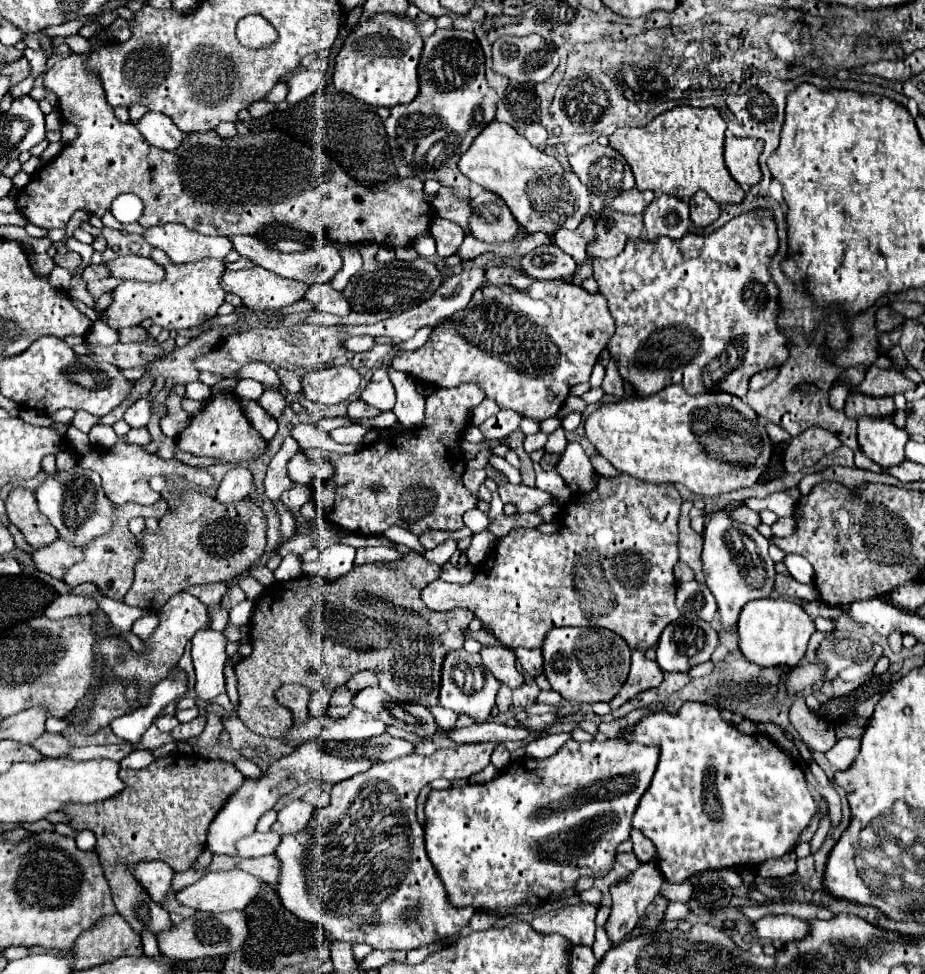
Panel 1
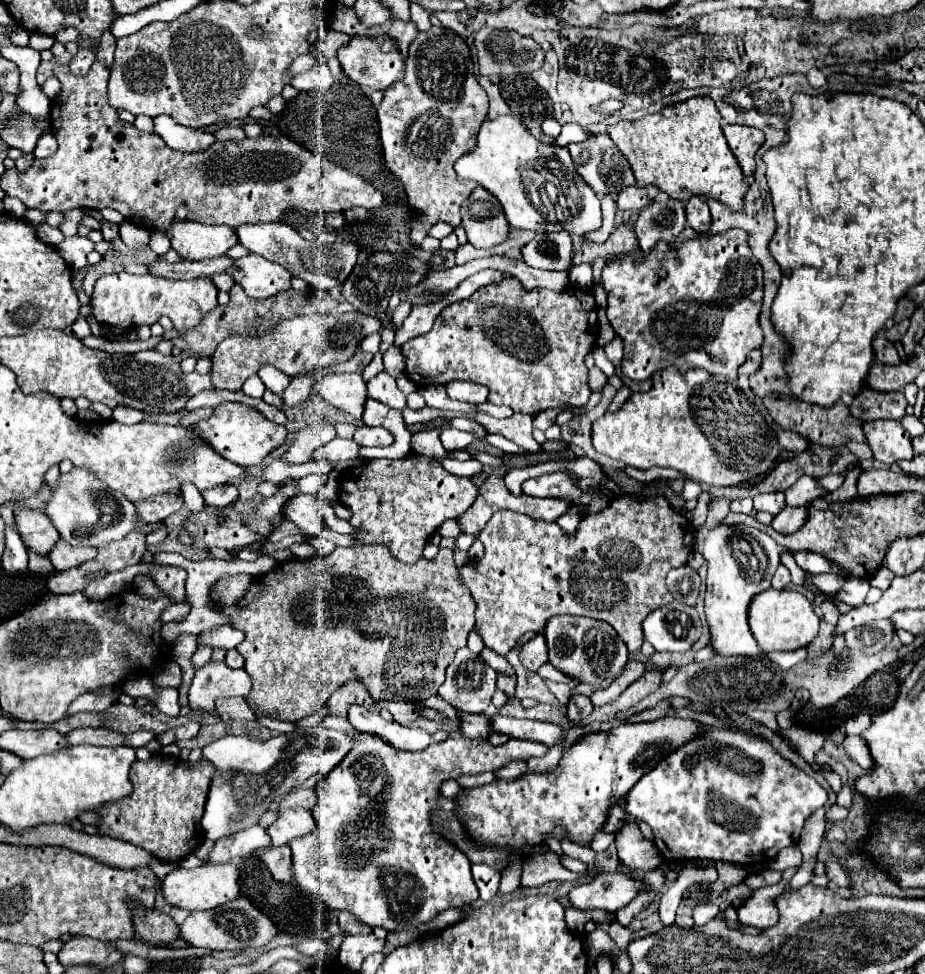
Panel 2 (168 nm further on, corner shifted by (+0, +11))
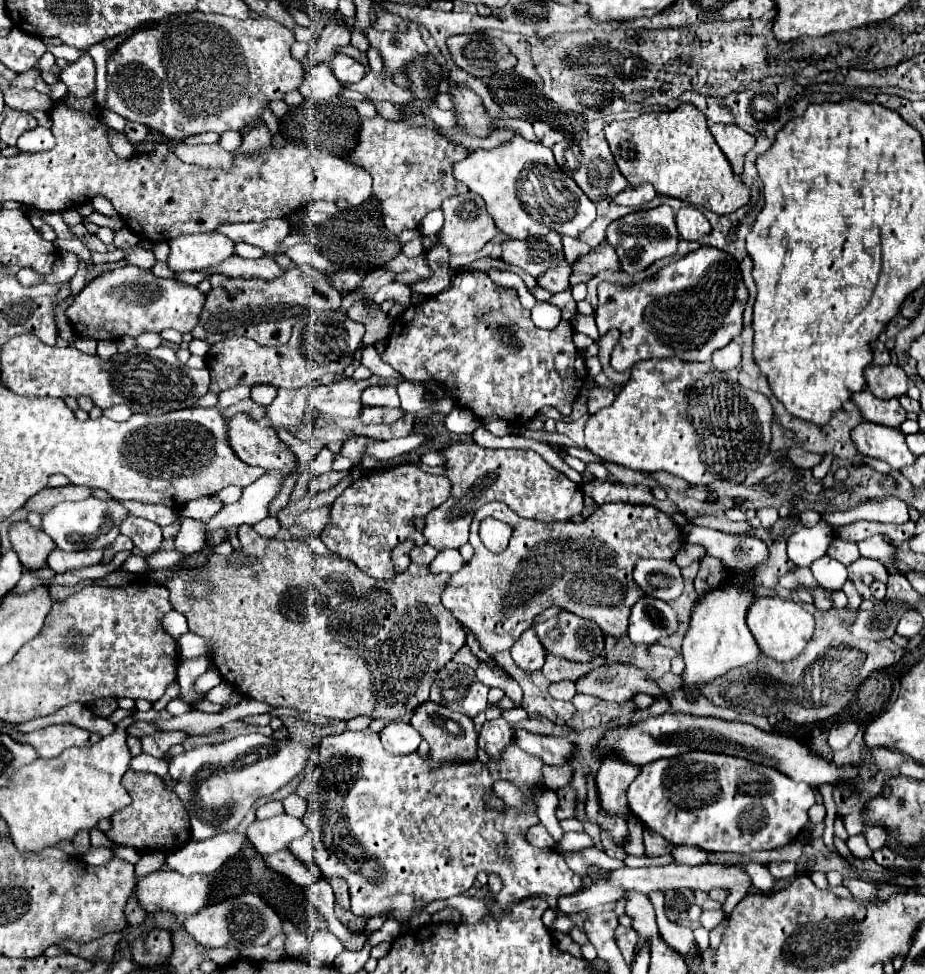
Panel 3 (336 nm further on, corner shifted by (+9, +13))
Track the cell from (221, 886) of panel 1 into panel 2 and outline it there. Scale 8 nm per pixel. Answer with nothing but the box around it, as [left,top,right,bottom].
[161,863,239,911]

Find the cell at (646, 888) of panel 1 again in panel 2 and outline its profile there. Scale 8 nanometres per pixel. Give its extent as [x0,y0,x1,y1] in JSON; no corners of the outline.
[615,815,663,875]

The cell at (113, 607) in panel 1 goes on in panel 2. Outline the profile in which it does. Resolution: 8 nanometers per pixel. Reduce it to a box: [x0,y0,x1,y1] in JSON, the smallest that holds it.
[161,603,189,623]

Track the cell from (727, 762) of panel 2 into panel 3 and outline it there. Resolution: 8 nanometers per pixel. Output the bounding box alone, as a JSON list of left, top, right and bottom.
[628,751,816,853]

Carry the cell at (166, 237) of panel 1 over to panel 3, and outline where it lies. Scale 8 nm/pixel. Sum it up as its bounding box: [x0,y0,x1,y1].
[168,233,234,271]

